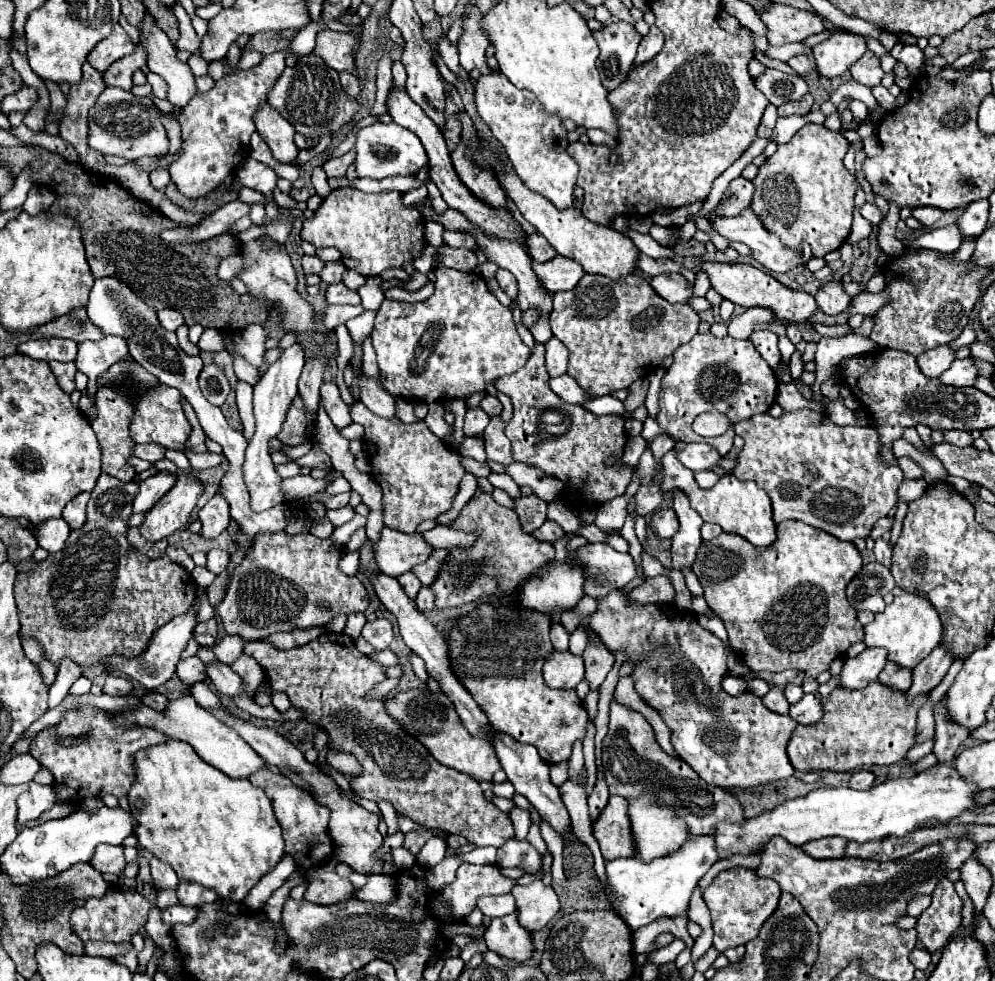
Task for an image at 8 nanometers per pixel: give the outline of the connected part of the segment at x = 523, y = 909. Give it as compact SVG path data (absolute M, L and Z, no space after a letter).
M535 880L527 886L513 886L511 894L517 904L519 924L529 932L545 928L547 922L561 910L559 896L541 880Z

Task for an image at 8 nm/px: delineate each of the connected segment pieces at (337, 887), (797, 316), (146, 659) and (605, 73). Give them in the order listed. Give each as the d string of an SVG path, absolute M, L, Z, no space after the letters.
M313 868L315 878L309 882L305 900L321 906L339 904L355 898L355 888L347 878L337 876L337 872L327 872L325 868Z
M705 262L703 272L709 274L711 286L727 300L731 300L737 306L743 308L753 308L753 306L763 306L769 308L775 318L779 320L789 320L789 322L805 322L809 320L815 312L819 312L819 306L815 298L803 290L791 290L777 282L773 276L765 274L759 268L753 268L749 264L721 264L721 262Z
M195 600L195 604L189 608L189 612L185 612L181 616L175 616L171 622L163 624L161 628L157 628L141 654L137 654L133 658L127 658L127 656L121 656L121 654L113 654L113 656L103 658L103 666L109 672L123 672L125 676L141 682L147 690L153 690L153 688L165 684L175 674L175 666L181 660L181 652L185 650L187 640L193 634L193 628L197 624L197 604L199 604L199 600Z
M625 22L607 24L603 30L593 32L593 36L601 48L597 58L601 84L607 90L613 90L627 78L643 36Z

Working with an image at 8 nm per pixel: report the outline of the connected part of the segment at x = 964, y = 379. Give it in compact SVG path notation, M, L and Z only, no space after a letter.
M971 358L955 360L947 372L941 374L941 380L949 386L973 386L979 376L977 366L973 364Z

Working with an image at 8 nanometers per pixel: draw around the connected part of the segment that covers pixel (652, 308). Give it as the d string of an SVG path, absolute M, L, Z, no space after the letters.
M587 274L575 290L553 294L553 312L551 312L551 330L569 350L567 374L579 380L579 384L591 392L593 398L613 394L615 390L629 388L635 380L649 374L649 370L659 366L667 356L671 356L681 344L689 342L697 334L699 316L687 304L669 304L639 274L629 274L619 280L605 276Z

